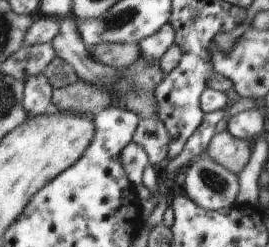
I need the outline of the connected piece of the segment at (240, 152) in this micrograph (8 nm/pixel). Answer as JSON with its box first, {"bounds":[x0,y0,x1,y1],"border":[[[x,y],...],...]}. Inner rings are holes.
{"bounds":[205,125,252,175],"border":[[[222,125],[213,135],[205,154],[238,175],[248,164],[252,151],[247,139],[231,136]]]}

